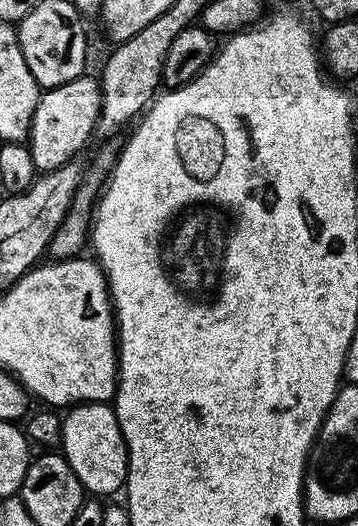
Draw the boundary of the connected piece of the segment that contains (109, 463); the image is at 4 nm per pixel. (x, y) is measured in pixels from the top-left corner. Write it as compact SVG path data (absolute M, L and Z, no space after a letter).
M108 403L75 404L63 416L61 423L62 454L84 489L96 497L110 497L119 492L128 478L128 450L115 408Z

